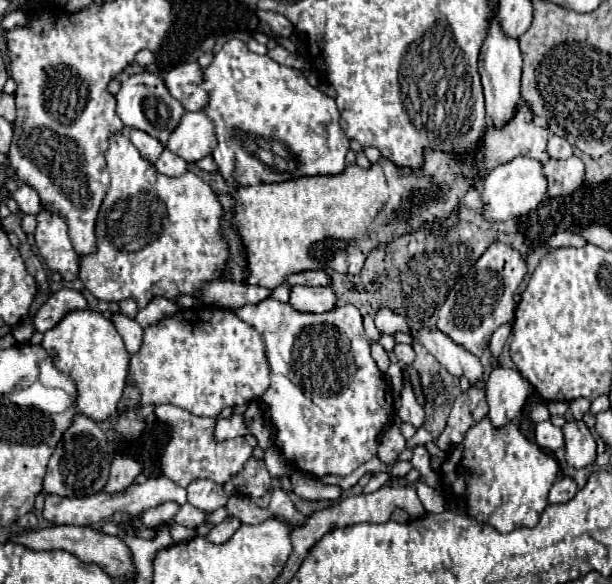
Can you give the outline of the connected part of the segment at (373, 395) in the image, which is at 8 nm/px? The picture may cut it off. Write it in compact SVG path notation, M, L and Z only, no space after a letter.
M267 298L255 306L243 306L235 310L237 318L251 324L265 342L265 354L271 368L271 386L261 396L265 414L273 422L277 436L275 444L291 466L321 478L325 474L347 476L359 464L377 454L377 440L385 426L389 426L395 406L393 394L379 372L377 364L369 356L369 340L363 330L361 312L355 306L341 306L325 314L303 314L291 304Z

